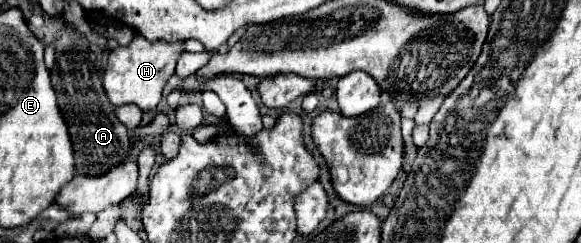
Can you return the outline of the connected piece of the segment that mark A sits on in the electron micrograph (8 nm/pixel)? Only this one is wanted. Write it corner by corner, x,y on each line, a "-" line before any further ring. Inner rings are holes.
56,47
56,63
52,67
52,85
58,93
58,105
68,121
76,147
76,171
80,175
100,175
112,165
124,161
130,153
128,129
118,121
110,105
98,71
90,59
90,47

